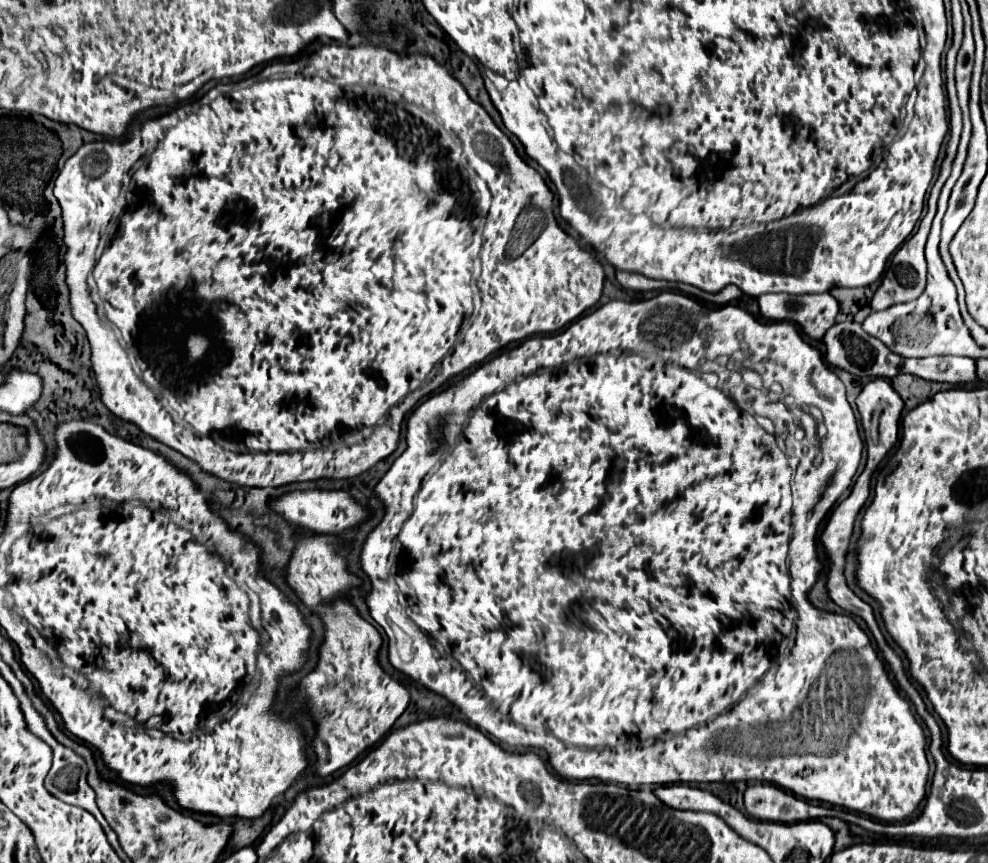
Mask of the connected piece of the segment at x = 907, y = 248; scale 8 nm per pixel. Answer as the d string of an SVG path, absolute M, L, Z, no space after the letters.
M930 212L922 218L920 226L918 226L918 232L906 240L906 244L902 244L902 248L894 254L894 258L890 260L890 266L882 278L882 284L878 286L878 290L874 292L874 298L872 298L872 310L886 310L890 308L892 304L902 304L902 302L910 302L914 298L918 298L924 288L926 288L926 260L924 260L924 244L926 244L926 238L928 238L928 232L930 232Z

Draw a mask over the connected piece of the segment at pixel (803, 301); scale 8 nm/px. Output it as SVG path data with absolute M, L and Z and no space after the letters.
M764 294L758 298L760 314L768 320L796 322L810 338L820 340L834 326L840 312L832 294Z

